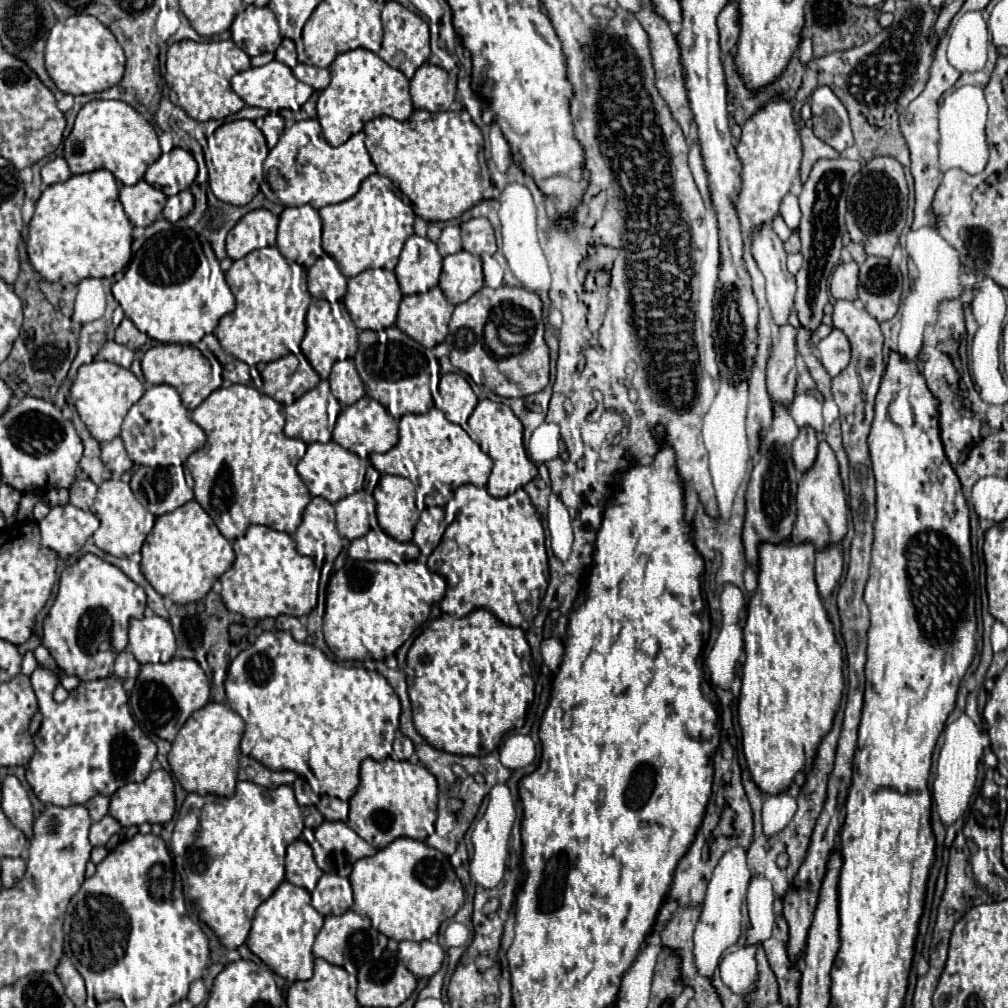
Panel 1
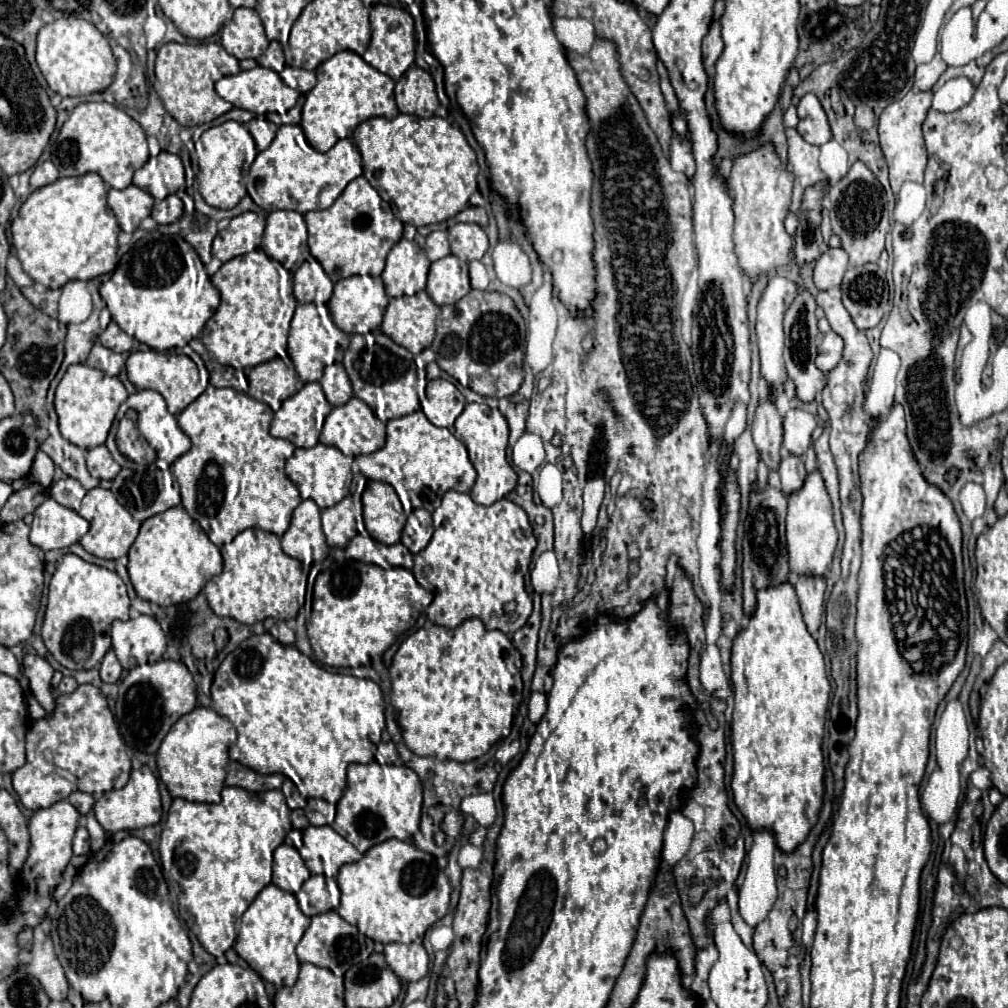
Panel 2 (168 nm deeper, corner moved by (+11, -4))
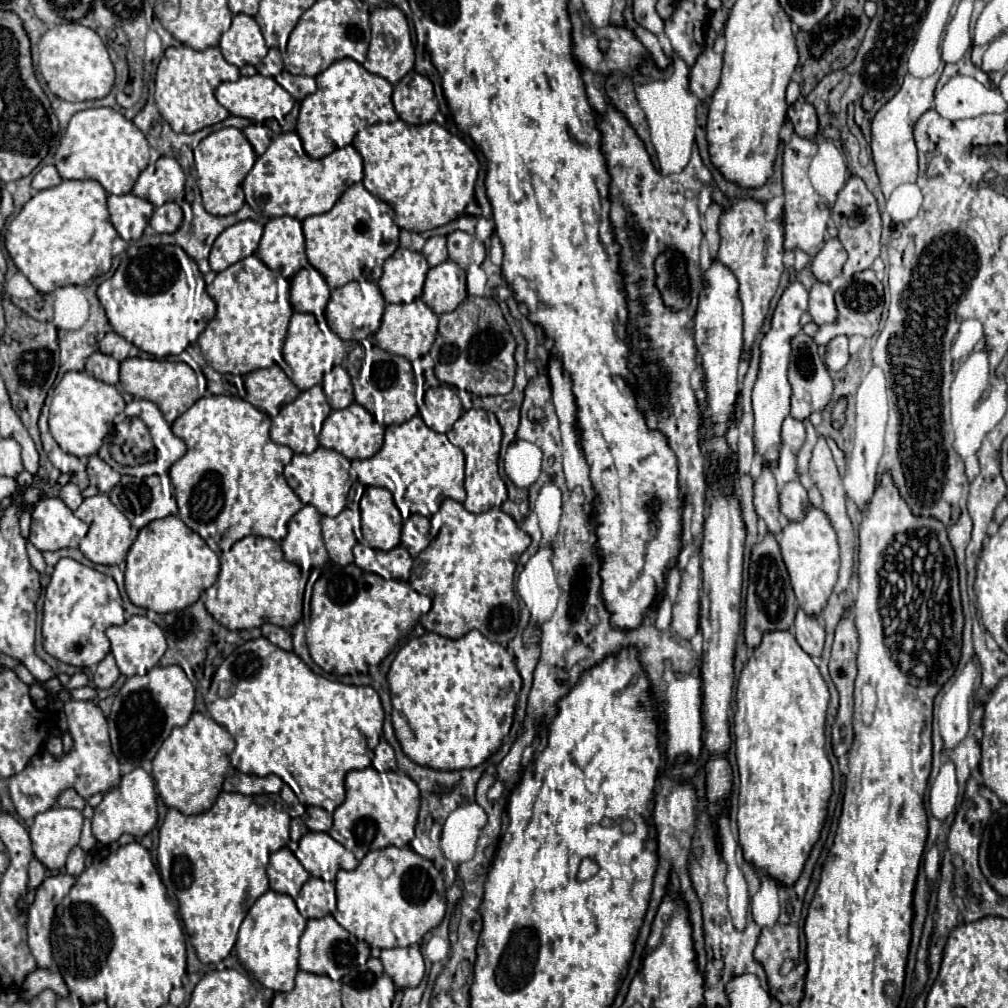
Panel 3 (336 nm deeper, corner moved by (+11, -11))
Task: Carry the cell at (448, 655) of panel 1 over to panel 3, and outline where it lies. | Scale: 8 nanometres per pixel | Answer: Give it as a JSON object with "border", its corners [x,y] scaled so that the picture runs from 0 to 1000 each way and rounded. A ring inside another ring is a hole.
{"border":[[[467,625],[455,635],[424,627],[406,635],[392,651],[384,669],[390,688],[390,722],[400,746],[414,758],[434,764],[459,764],[479,758],[506,727],[517,671],[505,647],[497,639],[489,639],[477,627]]]}

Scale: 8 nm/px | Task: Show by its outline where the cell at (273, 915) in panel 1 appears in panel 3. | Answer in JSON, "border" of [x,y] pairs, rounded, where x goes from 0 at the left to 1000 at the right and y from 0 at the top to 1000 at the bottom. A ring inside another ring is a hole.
{"border":[[[267,883],[255,893],[255,897],[251,897],[237,921],[237,931],[233,937],[235,950],[239,952],[243,962],[263,980],[271,984],[289,984],[293,966],[297,962],[295,937],[303,923],[303,917],[305,913],[297,907],[289,889]]]}

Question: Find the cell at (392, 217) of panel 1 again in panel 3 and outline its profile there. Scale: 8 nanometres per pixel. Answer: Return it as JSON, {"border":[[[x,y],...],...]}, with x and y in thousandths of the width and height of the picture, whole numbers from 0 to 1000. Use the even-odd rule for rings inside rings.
{"border":[[[358,181],[346,185],[326,210],[307,214],[301,220],[301,232],[307,260],[326,278],[328,286],[336,286],[348,278],[374,280],[380,260],[396,246],[396,224],[392,222],[390,208],[366,192]]]}

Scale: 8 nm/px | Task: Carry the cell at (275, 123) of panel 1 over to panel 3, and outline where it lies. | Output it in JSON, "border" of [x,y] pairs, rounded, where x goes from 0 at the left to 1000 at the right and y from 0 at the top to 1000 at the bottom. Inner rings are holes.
{"border":[[[249,122],[241,129],[241,133],[249,141],[255,155],[259,155],[269,143],[269,129],[262,122]]]}

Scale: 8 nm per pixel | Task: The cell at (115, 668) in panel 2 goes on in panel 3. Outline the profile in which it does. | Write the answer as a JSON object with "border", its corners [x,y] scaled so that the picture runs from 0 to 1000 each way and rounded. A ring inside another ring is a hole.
{"border":[[[106,649],[106,651],[98,657],[98,661],[96,661],[92,677],[94,677],[96,683],[110,683],[116,673],[118,673],[118,663],[116,663],[112,651]]]}

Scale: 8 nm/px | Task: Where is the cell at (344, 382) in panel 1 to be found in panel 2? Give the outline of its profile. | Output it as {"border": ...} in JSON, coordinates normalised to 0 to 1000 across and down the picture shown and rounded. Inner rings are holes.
{"border":[[[330,360],[330,362],[322,364],[316,380],[318,380],[322,394],[326,394],[326,400],[332,404],[344,400],[350,394],[348,378],[342,370],[340,360]]]}

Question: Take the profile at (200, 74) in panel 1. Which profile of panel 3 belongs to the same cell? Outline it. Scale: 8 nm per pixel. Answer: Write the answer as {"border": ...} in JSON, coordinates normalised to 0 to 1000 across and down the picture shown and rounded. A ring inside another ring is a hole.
{"border":[[[170,46],[164,50],[154,74],[154,101],[160,115],[170,123],[174,131],[195,131],[203,125],[211,125],[227,115],[223,107],[215,101],[213,89],[219,81],[235,79],[237,67],[227,63],[217,47],[208,47],[201,51],[186,46]]]}

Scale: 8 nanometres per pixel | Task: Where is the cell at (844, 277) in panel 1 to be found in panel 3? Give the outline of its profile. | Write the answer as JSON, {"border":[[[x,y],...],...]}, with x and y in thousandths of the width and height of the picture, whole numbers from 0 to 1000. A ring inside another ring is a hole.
{"border":[[[830,236],[828,238],[820,238],[818,246],[807,256],[805,268],[807,268],[811,278],[822,282],[828,274],[834,272],[838,258],[840,258],[840,250],[834,244],[834,240]]]}

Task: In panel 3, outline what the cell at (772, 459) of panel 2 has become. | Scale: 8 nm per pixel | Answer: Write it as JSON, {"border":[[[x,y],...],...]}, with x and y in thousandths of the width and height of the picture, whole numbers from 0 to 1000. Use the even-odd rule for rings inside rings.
{"border":[[[763,460],[757,462],[753,474],[749,476],[749,506],[759,516],[761,524],[771,530],[773,522],[773,494],[771,494],[771,480]]]}

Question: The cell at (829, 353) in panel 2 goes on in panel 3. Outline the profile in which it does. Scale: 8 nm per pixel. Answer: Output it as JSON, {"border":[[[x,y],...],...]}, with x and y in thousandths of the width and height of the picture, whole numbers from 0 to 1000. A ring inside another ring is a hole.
{"border":[[[830,333],[820,341],[820,351],[818,351],[818,363],[824,369],[834,367],[842,357],[840,349],[840,333]]]}

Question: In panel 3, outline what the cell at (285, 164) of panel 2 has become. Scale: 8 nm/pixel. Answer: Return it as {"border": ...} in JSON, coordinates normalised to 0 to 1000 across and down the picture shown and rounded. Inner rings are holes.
{"border":[[[295,131],[277,133],[267,151],[253,159],[253,165],[247,169],[240,187],[243,199],[251,208],[267,216],[271,214],[293,214],[303,218],[313,212],[322,212],[330,206],[336,194],[352,181],[360,177],[360,159],[350,145],[334,147],[322,157],[309,157],[303,153],[299,137]]]}

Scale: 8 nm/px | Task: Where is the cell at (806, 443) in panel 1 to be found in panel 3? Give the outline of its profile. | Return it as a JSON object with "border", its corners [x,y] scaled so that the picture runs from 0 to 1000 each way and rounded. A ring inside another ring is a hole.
{"border":[[[793,476],[781,478],[773,490],[773,498],[775,498],[775,510],[781,516],[795,516],[803,504],[803,496],[801,496],[801,486],[795,482]]]}

